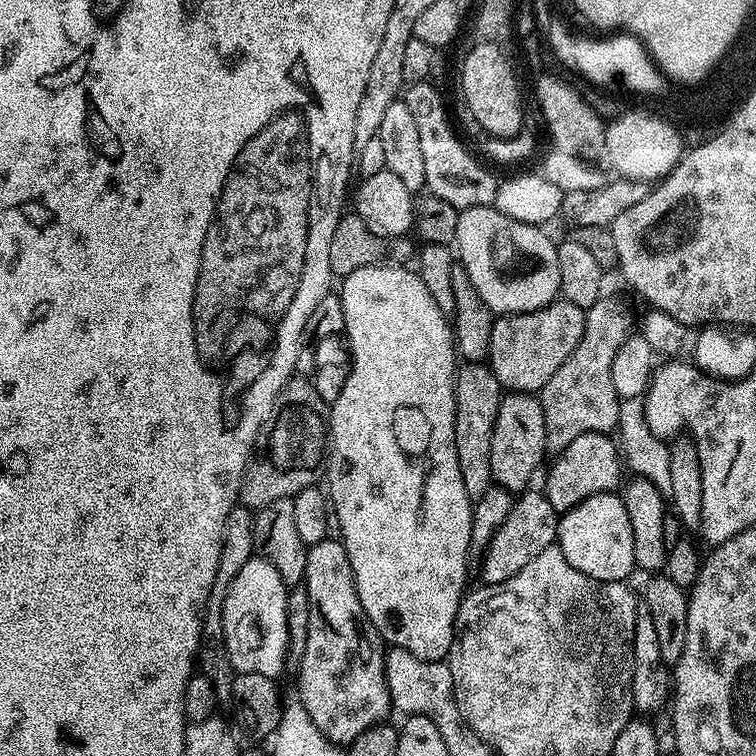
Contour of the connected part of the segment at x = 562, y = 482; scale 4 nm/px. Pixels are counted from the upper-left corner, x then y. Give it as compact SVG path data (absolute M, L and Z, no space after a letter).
M603 432L578 434L578 438L570 442L570 446L555 453L553 460L556 461L552 465L547 465L548 477L544 480L542 491L558 514L569 512L574 506L578 506L578 502L586 502L586 498L594 494L616 492L621 487L622 455L617 441L611 435Z

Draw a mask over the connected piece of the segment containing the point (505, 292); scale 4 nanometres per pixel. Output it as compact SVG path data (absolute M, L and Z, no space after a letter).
M495 206L461 211L454 248L459 263L470 274L470 282L474 282L474 290L482 294L482 302L493 314L533 312L560 296L557 241L544 231L502 214Z

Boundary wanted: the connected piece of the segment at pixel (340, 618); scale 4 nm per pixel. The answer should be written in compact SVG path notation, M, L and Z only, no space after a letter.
M329 538L318 542L317 544L308 545L308 553L306 554L306 570L304 571L304 585L310 594L310 630L306 638L306 650L302 654L298 671L300 671L300 696L299 703L306 706L306 714L310 714L314 726L318 726L318 730L322 730L322 734L337 746L347 746L358 738L358 734L362 734L366 730L370 730L376 724L383 724L389 719L388 712L393 711L392 699L390 698L390 690L386 682L386 674L384 673L384 658L386 655L386 644L382 639L380 631L373 626L370 618L366 614L366 610L362 610L362 602L358 598L358 586L354 582L354 570L350 566L350 558L346 554L343 543L339 539Z

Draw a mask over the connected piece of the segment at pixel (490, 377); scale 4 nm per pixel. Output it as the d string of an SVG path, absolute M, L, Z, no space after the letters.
M461 363L456 369L456 385L454 398L456 399L456 421L454 422L454 442L456 443L456 466L462 470L462 486L466 486L466 494L474 502L486 494L486 490L493 487L494 481L490 470L490 438L494 438L494 418L498 418L498 406L502 389L498 378L487 363Z

